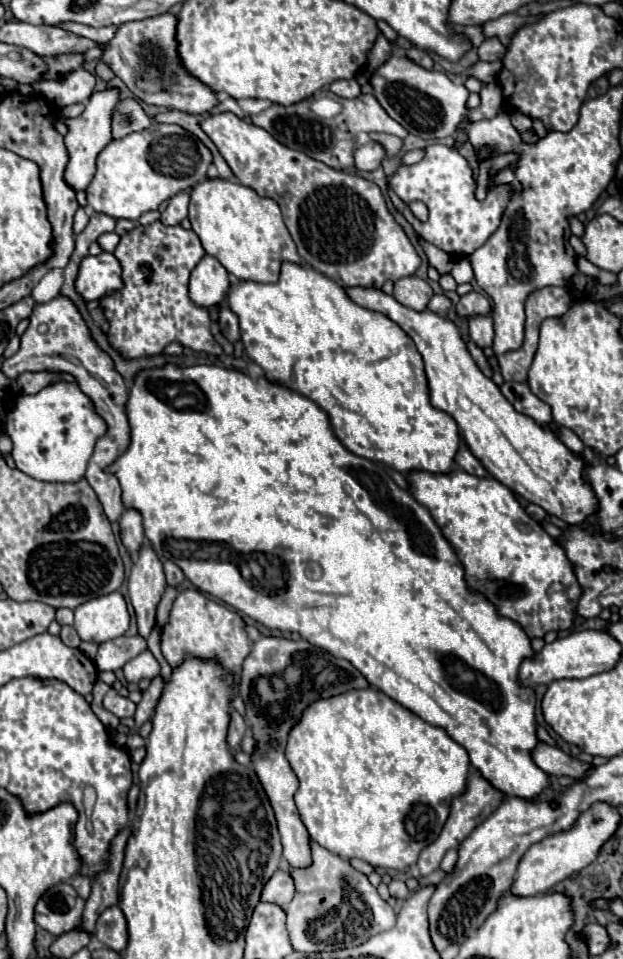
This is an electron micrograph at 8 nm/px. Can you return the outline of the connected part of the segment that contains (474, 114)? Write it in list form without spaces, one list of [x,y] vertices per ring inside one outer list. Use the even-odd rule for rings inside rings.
[[[497,83],[485,85],[479,95],[481,95],[481,105],[465,115],[465,123],[473,123],[473,121],[477,123],[481,119],[489,119],[489,117],[497,115],[503,105],[503,95],[501,95],[501,89],[497,87]]]

